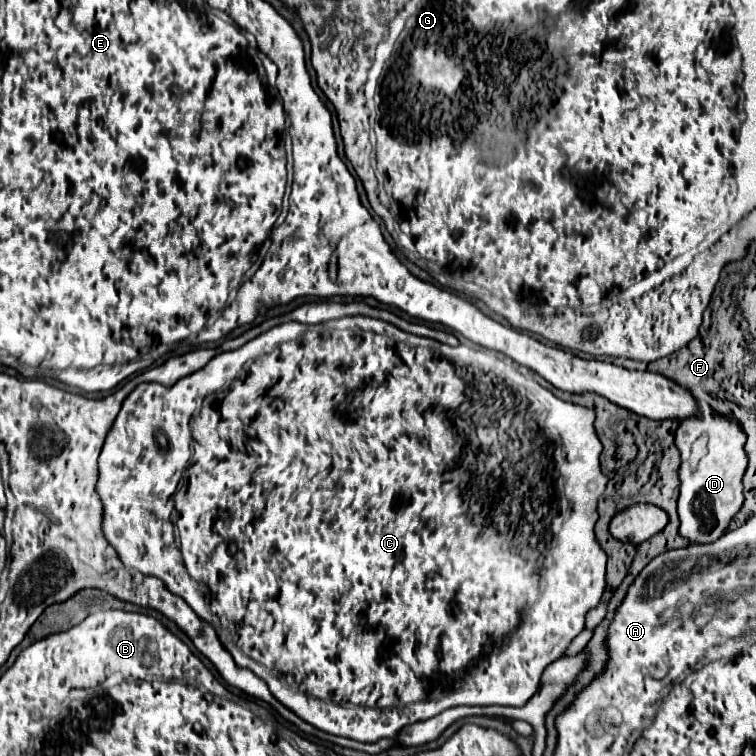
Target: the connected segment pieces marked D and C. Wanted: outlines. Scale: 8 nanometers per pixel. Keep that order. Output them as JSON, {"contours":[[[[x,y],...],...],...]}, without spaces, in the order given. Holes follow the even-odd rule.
{"contours":[[[[725,416],[689,418],[679,424],[675,444],[681,450],[681,496],[679,496],[679,536],[691,544],[711,544],[721,538],[733,516],[743,506],[743,474],[747,454],[743,450],[745,434],[741,426]]],[[[349,316],[349,318],[339,318],[339,320],[329,320],[329,322],[321,322],[315,326],[307,326],[307,324],[299,324],[299,322],[287,322],[281,326],[275,326],[263,334],[259,334],[257,338],[253,338],[251,342],[243,344],[241,348],[233,350],[233,352],[221,352],[219,356],[211,358],[211,362],[207,362],[205,368],[197,370],[195,374],[189,374],[187,378],[177,380],[173,386],[163,386],[163,384],[139,384],[125,400],[123,406],[119,410],[119,416],[115,418],[115,424],[111,426],[103,452],[99,456],[99,482],[97,482],[97,492],[101,496],[103,502],[103,532],[109,540],[109,544],[117,550],[121,562],[127,568],[135,568],[141,574],[147,576],[155,576],[159,580],[165,582],[167,590],[171,594],[181,596],[191,610],[207,624],[211,624],[223,644],[223,648],[233,656],[235,664],[241,668],[249,668],[253,670],[261,680],[265,680],[265,684],[269,686],[271,694],[283,702],[283,706],[289,706],[289,710],[293,710],[293,714],[297,714],[299,718],[303,718],[305,722],[309,722],[311,726],[329,732],[329,734],[337,734],[343,738],[351,738],[357,742],[377,742],[381,738],[391,738],[395,736],[403,726],[419,722],[419,720],[427,720],[431,716],[437,716],[439,712],[453,708],[453,706],[489,706],[489,704],[499,704],[499,706],[523,706],[539,688],[539,678],[543,674],[543,670],[559,660],[565,650],[569,648],[571,640],[585,628],[585,616],[591,608],[595,608],[605,592],[605,564],[607,564],[607,556],[601,550],[595,534],[593,534],[593,526],[597,522],[597,498],[605,492],[607,486],[607,476],[601,474],[601,466],[599,466],[599,454],[601,454],[601,442],[595,434],[593,428],[593,420],[595,414],[589,408],[571,404],[571,402],[563,402],[559,398],[555,398],[547,388],[543,388],[541,384],[537,384],[533,378],[527,378],[523,374],[519,374],[513,366],[511,360],[503,360],[499,356],[495,356],[495,352],[485,350],[485,348],[471,348],[471,346],[463,346],[459,344],[457,348],[451,348],[447,344],[435,342],[435,346],[421,346],[419,342],[433,342],[431,338],[421,338],[409,332],[403,332],[399,328],[395,328],[389,322],[383,320],[375,320],[375,318],[367,318],[367,316]],[[555,442],[561,444],[563,454],[567,464],[557,472],[557,446]],[[557,476],[561,476],[561,483],[564,486],[562,497],[559,500],[557,496]],[[175,494],[175,524],[179,530],[179,546],[175,544],[175,534],[173,534],[173,522],[171,522],[171,512],[173,512],[173,498]]]]}

